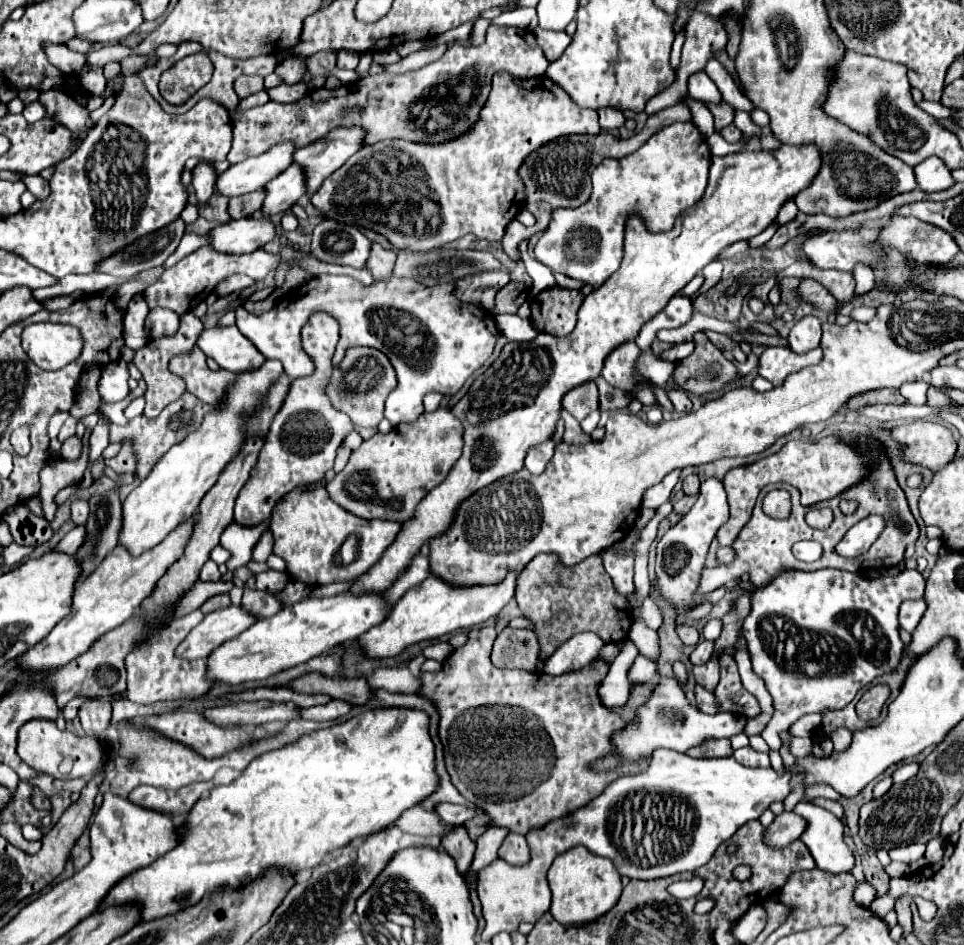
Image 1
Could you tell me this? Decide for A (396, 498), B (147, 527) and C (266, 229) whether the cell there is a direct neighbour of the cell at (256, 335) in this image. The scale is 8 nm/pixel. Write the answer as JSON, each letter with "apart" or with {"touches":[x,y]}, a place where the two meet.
{"A":{"touches":[409,422]},"B":{"touches":[279,361]},"C":"apart"}

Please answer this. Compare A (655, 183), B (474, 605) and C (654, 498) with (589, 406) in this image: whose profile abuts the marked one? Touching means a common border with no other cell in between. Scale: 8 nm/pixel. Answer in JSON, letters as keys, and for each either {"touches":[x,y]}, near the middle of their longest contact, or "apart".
{"A":"apart","B":"apart","C":"apart"}

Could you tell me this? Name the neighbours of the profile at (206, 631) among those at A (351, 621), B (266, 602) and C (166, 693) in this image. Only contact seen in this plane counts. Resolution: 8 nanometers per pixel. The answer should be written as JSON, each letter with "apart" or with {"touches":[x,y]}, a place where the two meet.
{"A":{"touches":[233,638]},"B":{"touches":[248,612]},"C":{"touches":[183,639]}}

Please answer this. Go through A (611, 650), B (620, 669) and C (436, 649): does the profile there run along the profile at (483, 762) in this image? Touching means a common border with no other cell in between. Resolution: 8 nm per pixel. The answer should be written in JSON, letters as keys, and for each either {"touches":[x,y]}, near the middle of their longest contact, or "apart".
{"A":{"touches":[604,659]},"B":{"touches":[599,688]},"C":{"touches":[448,656]}}

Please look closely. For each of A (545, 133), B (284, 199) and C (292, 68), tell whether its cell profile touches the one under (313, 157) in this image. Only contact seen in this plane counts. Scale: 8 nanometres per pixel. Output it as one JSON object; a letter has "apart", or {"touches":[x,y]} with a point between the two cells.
{"A":{"touches":[335,170]},"B":{"touches":[303,175]},"C":"apart"}

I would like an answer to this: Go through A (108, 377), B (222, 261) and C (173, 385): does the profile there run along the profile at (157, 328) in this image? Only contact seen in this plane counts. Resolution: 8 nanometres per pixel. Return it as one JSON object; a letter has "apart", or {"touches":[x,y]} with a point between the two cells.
{"A":"apart","B":{"touches":[166,308]},"C":{"touches":[170,335]}}

